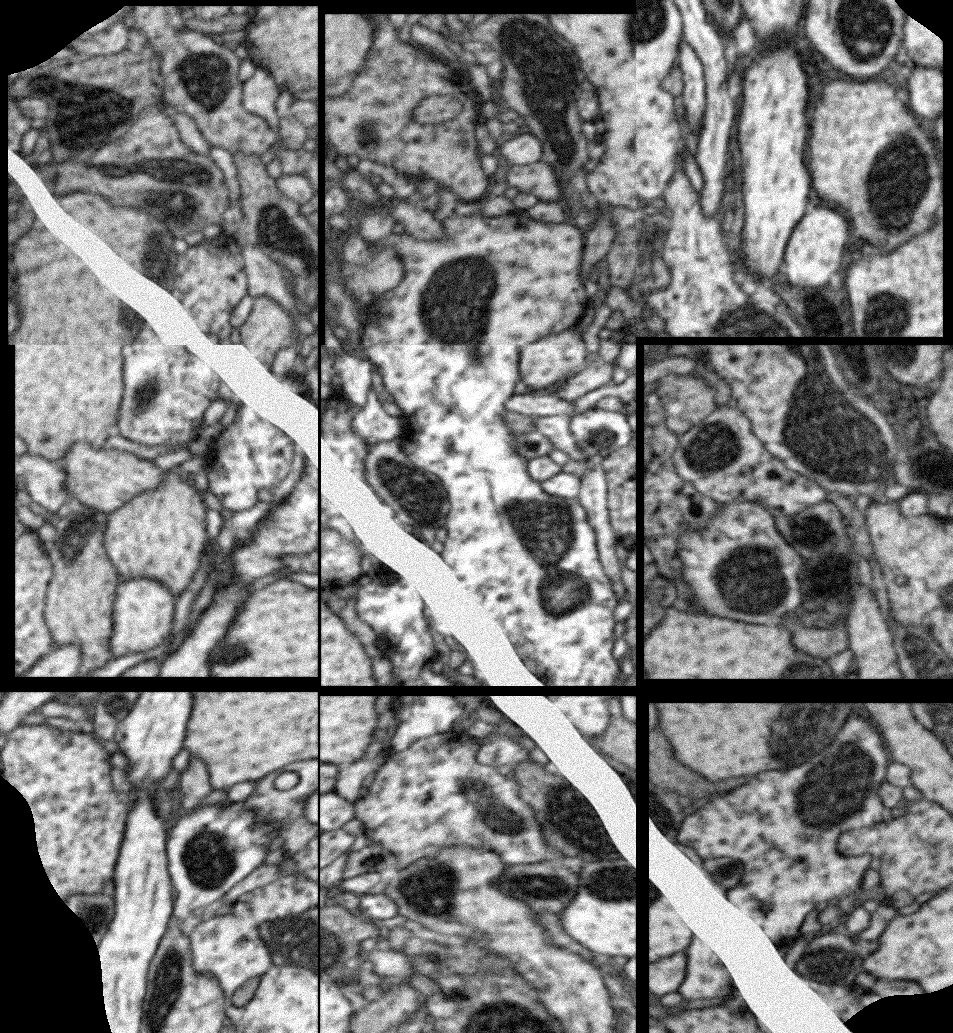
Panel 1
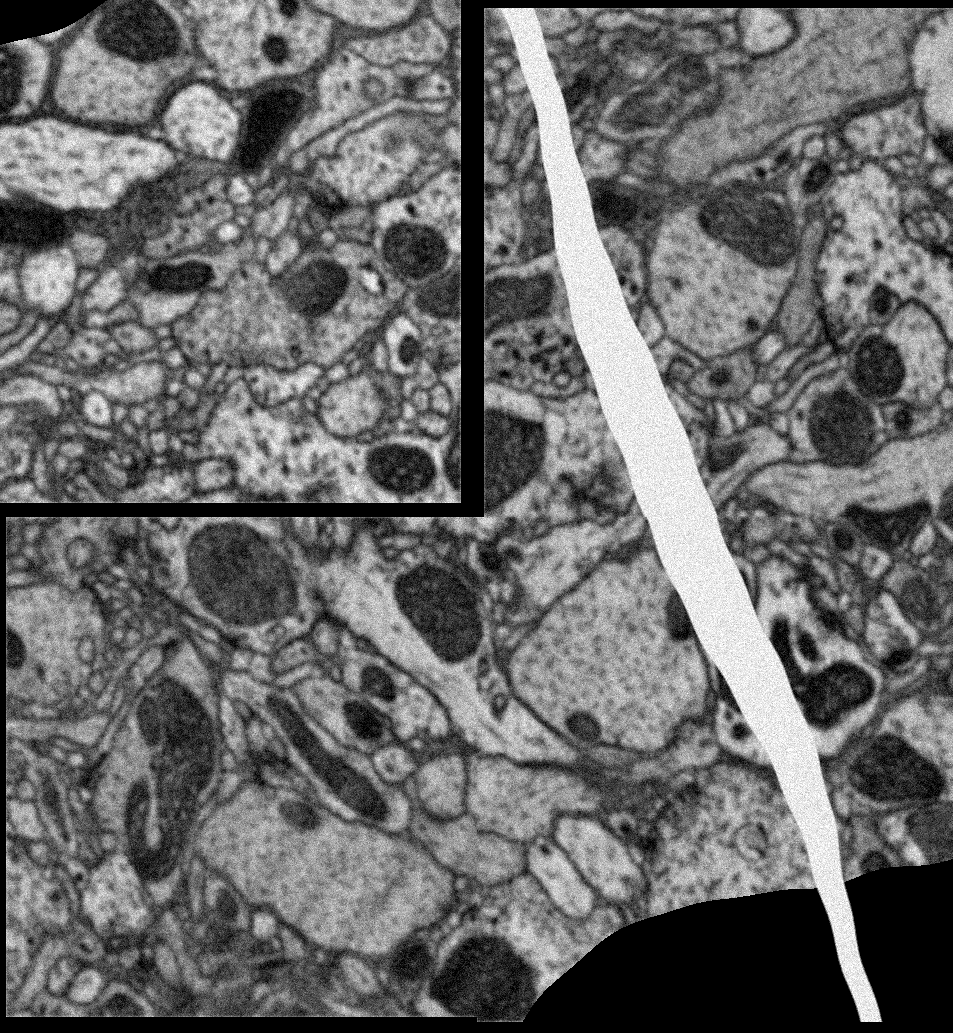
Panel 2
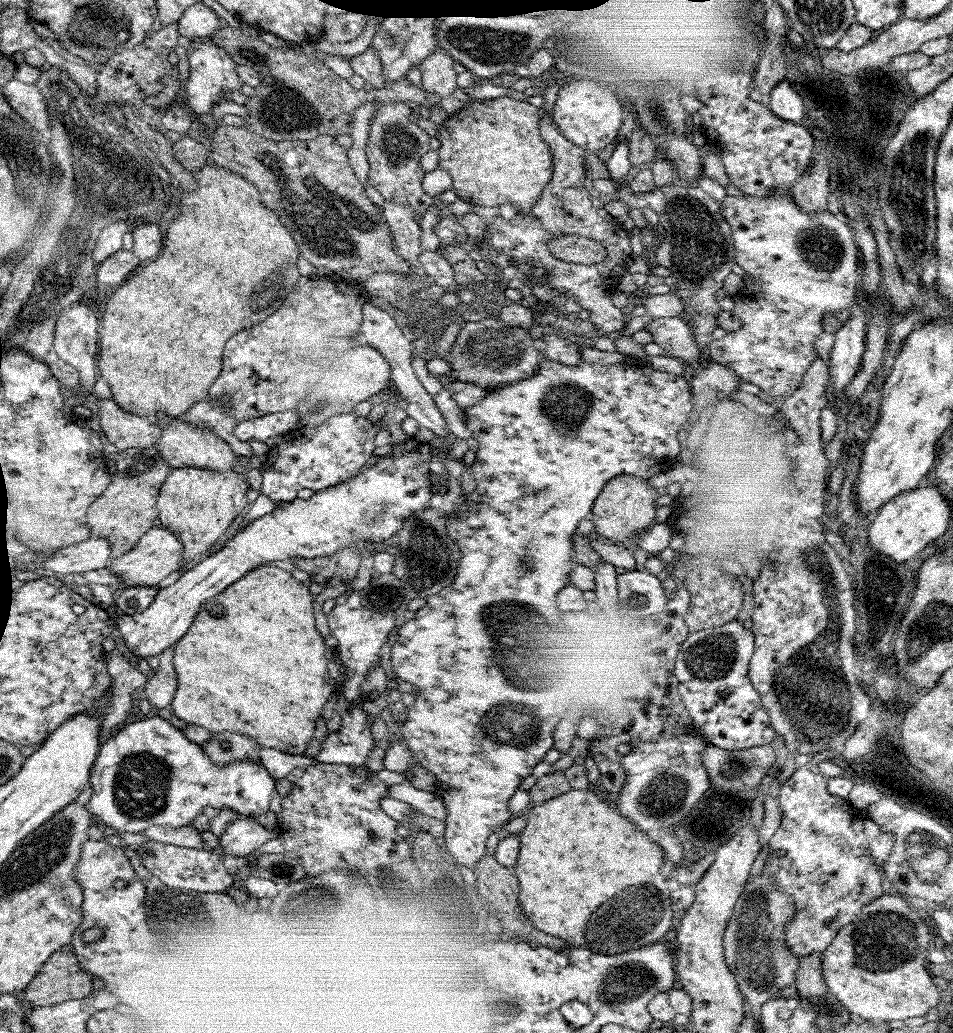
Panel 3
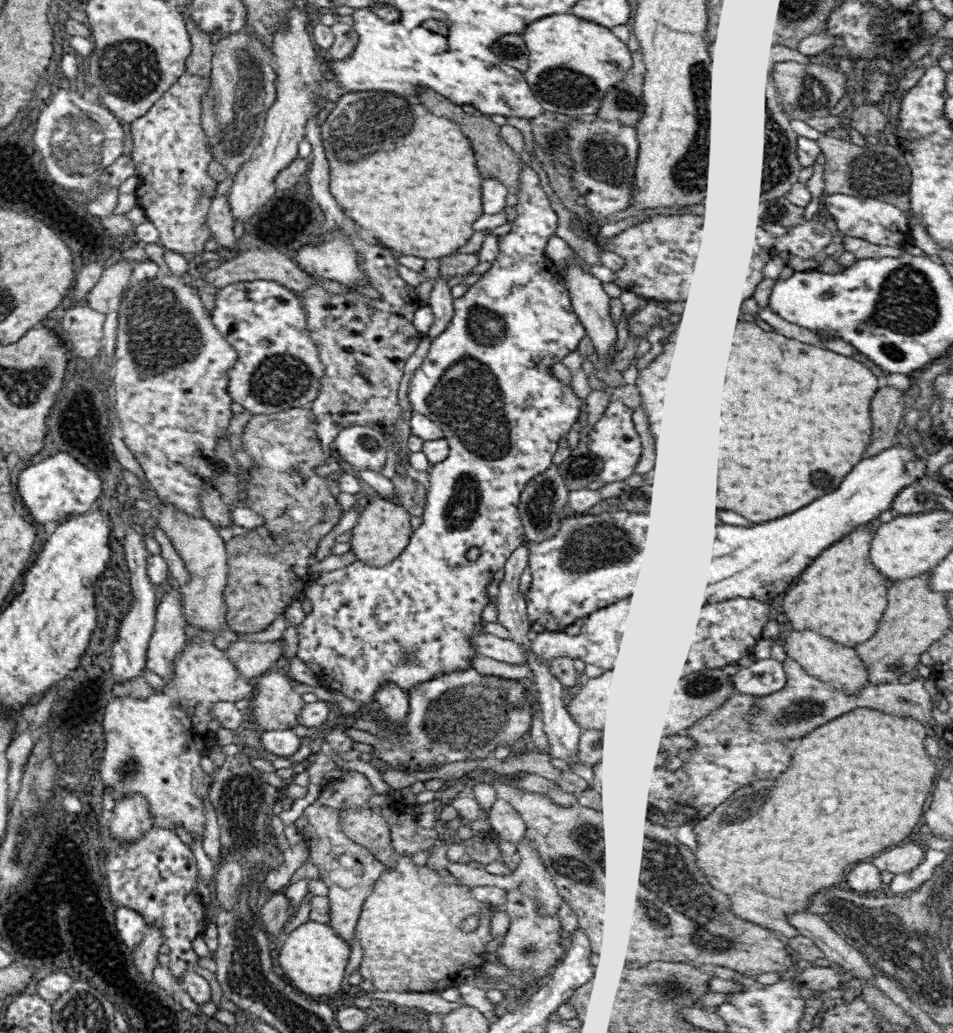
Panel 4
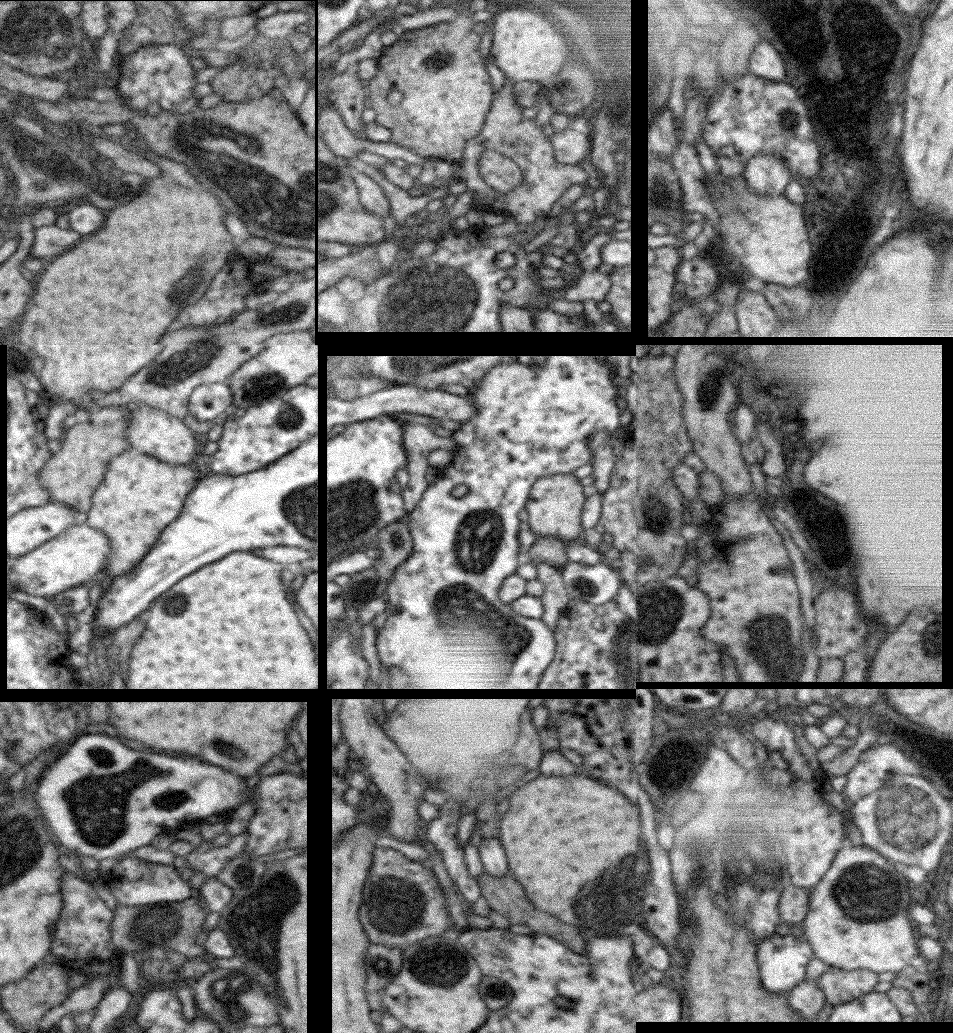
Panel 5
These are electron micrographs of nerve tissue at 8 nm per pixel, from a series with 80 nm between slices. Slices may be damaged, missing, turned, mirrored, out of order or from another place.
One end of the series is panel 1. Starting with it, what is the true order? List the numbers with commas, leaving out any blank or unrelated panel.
1, 3, 4, 5, 2

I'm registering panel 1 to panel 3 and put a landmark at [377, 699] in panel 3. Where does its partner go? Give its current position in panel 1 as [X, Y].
[438, 659]

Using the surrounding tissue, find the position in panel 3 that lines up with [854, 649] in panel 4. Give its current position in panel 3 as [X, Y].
[182, 470]

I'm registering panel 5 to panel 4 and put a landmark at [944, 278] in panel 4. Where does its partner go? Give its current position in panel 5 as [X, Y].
[57, 835]

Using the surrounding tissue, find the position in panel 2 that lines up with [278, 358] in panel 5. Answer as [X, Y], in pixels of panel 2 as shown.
[326, 712]

